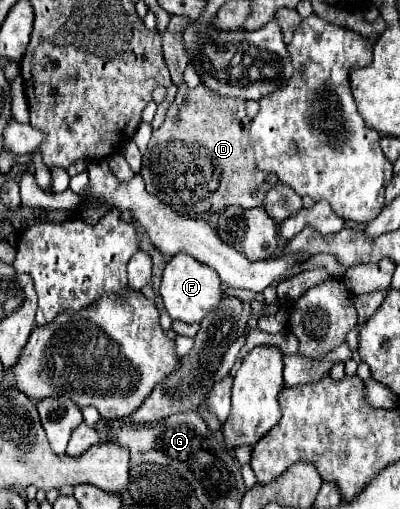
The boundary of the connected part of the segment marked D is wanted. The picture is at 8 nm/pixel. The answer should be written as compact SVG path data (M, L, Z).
M202 83L194 89L180 85L174 107L170 105L162 127L152 133L144 155L142 177L146 191L160 201L168 199L166 205L178 213L198 219L206 219L206 213L220 213L228 205L260 207L278 177L256 167L248 131L250 119L246 117L244 99L216 95Z

